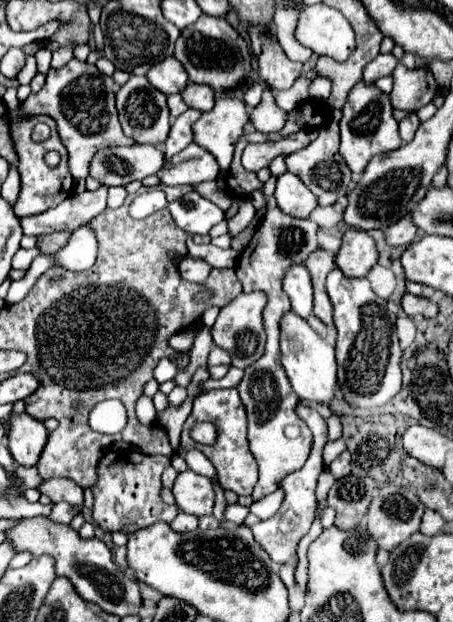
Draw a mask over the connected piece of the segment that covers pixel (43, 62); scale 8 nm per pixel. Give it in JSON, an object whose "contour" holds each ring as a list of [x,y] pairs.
{"contour":[[[41,48],[41,50],[37,50],[35,58],[37,58],[37,70],[41,74],[47,74],[49,72],[49,64],[51,64],[51,52],[47,48]]]}

